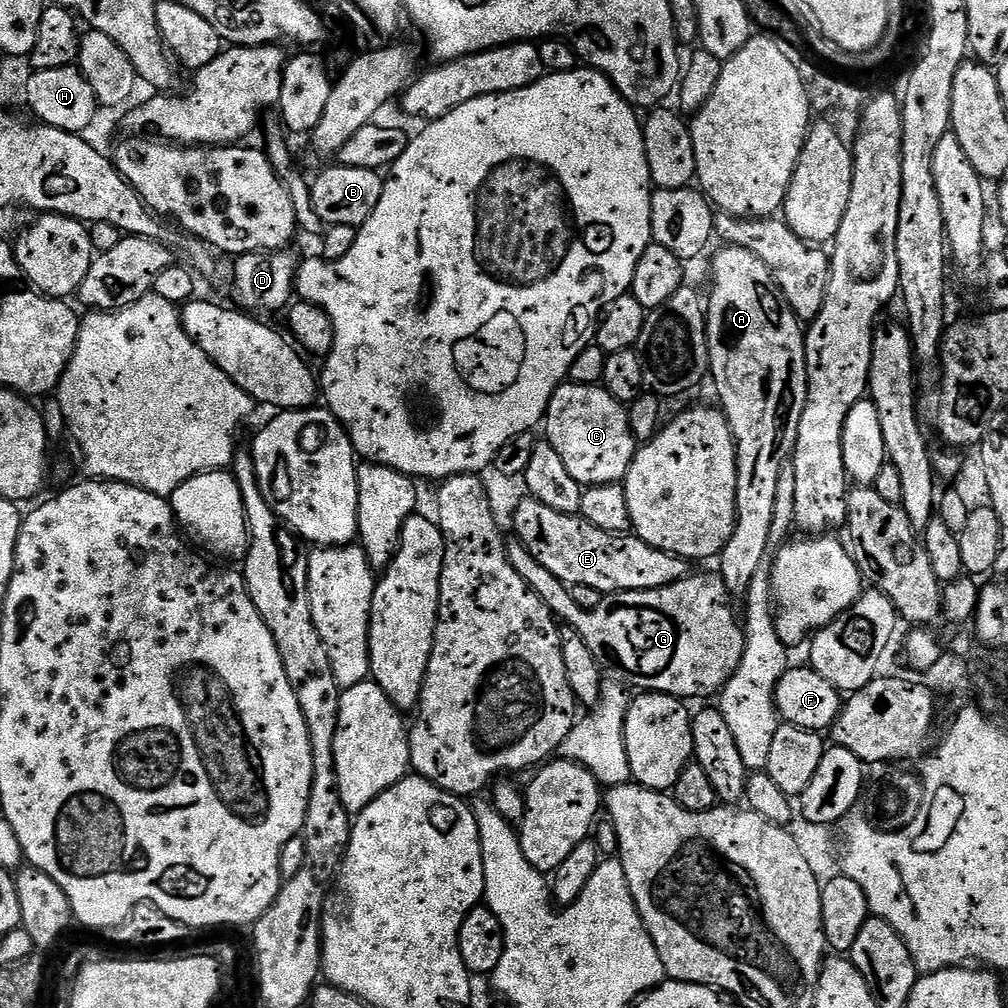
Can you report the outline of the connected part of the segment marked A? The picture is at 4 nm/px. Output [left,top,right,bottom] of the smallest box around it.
[706,246,808,598]

